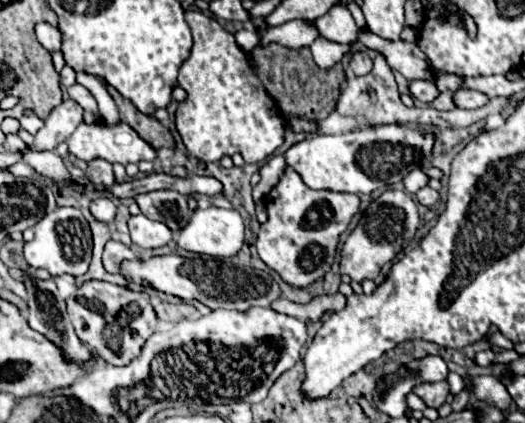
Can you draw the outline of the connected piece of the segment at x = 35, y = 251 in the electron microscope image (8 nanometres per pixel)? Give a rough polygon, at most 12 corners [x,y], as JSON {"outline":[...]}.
{"outline":[[49,213],[25,243],[25,261],[51,277],[83,275],[87,263],[63,257],[57,213]]}

